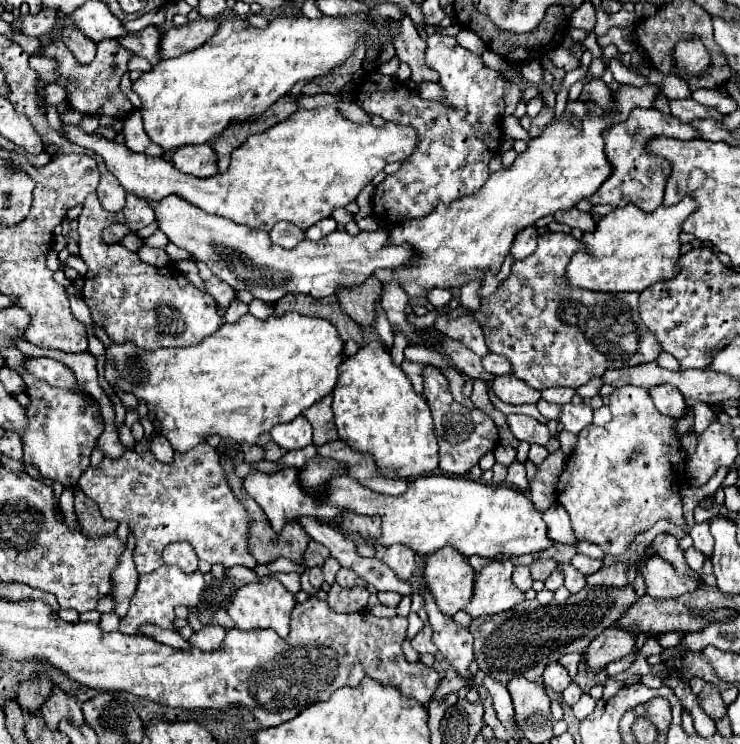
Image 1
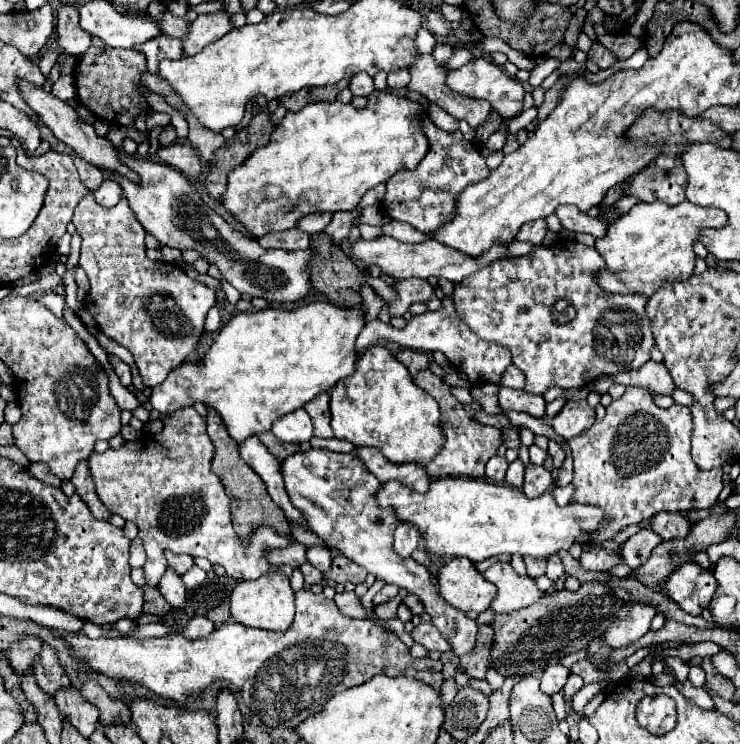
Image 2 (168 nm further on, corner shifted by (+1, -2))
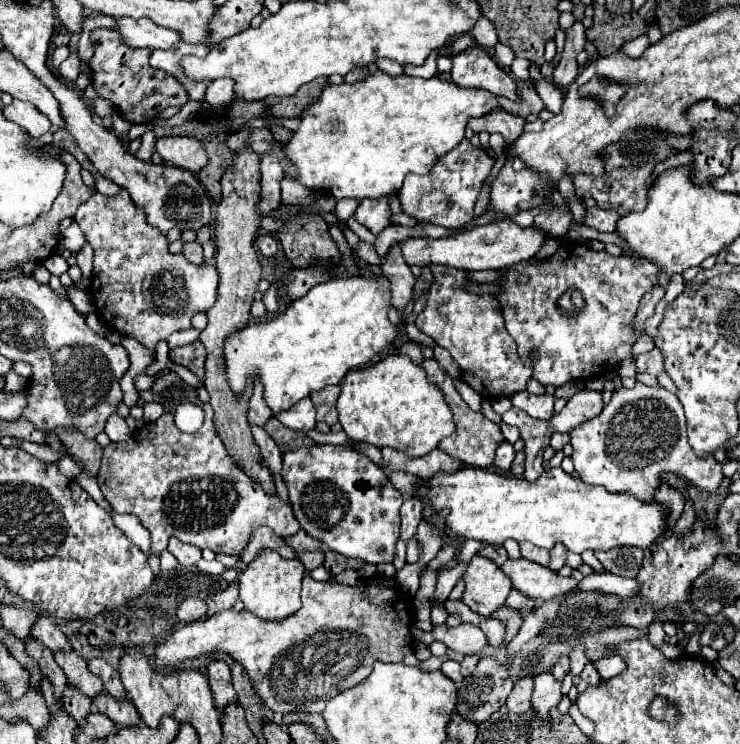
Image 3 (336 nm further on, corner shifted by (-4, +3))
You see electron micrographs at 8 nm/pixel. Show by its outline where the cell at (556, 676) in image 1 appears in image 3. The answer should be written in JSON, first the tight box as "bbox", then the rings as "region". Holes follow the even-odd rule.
{"bbox":[552,656,570,680],"region":[[[562,656],[560,660],[558,660],[558,664],[552,668],[552,674],[554,674],[554,678],[556,680],[564,680],[564,676],[570,672],[570,660],[568,660],[568,656]]]}

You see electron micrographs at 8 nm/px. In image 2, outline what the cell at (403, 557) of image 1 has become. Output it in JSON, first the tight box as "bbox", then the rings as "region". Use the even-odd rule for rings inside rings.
{"bbox":[395,523,421,557],"region":[[[399,523],[399,527],[395,529],[395,551],[401,557],[409,557],[419,545],[421,545],[419,531],[415,531],[411,523]]]}

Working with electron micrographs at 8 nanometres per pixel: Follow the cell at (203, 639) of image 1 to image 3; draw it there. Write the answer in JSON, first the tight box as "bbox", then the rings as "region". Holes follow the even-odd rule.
{"bbox":[176,598,208,624],"region":[[[186,598],[178,610],[176,610],[176,616],[180,622],[184,624],[190,624],[190,622],[196,622],[196,620],[204,620],[208,618],[208,606],[204,600],[200,598]]]}

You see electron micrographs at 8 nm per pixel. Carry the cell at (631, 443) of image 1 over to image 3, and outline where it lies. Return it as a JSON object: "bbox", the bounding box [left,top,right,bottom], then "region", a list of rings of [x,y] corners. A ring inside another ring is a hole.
{"bbox":[572,382,724,502],"region":[[[636,382],[634,388],[626,390],[620,388],[612,394],[612,400],[604,406],[604,410],[586,422],[584,426],[578,426],[572,430],[572,446],[574,446],[574,468],[580,474],[580,480],[586,484],[602,484],[608,492],[624,492],[632,494],[642,502],[654,502],[654,494],[662,484],[662,474],[676,474],[686,478],[686,482],[702,492],[716,494],[720,488],[720,482],[724,478],[722,464],[714,458],[696,458],[692,454],[692,448],[688,446],[686,436],[686,420],[684,420],[684,408],[680,406],[680,400],[670,394],[662,386],[646,386],[642,382]]]}

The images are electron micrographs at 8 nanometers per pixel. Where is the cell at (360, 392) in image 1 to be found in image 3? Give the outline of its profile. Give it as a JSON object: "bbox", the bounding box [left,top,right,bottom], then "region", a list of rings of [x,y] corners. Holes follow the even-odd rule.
{"bbox":[336,354,454,458],"region":[[[390,354],[380,362],[352,370],[340,388],[336,408],[340,424],[352,440],[362,440],[378,448],[390,446],[414,458],[428,454],[442,438],[454,432],[452,412],[444,394],[426,380],[424,370],[412,364],[408,356]]]}

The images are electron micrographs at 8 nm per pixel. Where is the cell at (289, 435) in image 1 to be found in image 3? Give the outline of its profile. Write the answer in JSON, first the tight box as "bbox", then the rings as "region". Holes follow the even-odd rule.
{"bbox":[276,398,316,432],"region":[[[310,398],[300,400],[296,406],[280,412],[276,418],[294,432],[308,432],[316,426],[316,410]]]}

